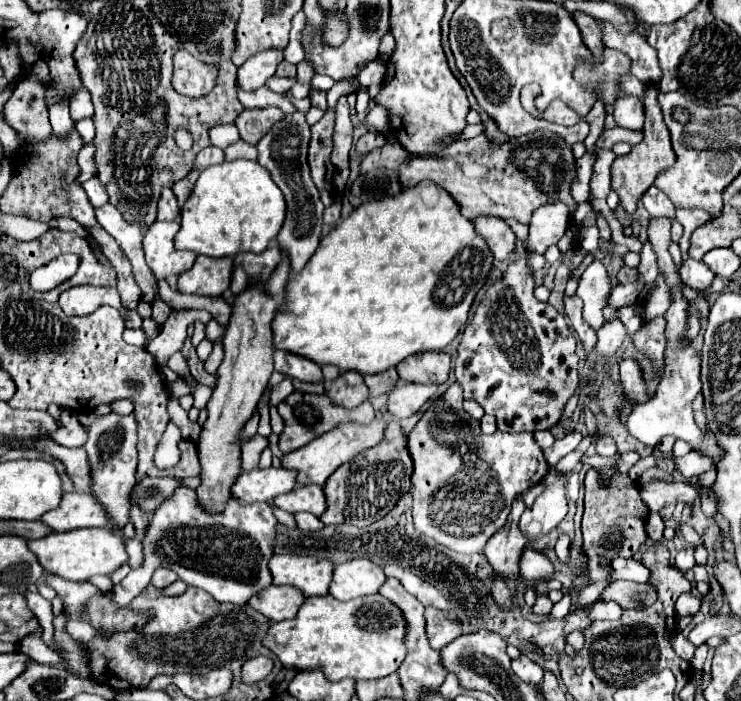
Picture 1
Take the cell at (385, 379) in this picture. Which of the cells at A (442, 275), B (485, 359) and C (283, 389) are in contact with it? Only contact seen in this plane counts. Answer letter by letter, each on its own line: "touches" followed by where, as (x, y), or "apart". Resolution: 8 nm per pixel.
A: touches (379, 372)
B: apart
C: apart

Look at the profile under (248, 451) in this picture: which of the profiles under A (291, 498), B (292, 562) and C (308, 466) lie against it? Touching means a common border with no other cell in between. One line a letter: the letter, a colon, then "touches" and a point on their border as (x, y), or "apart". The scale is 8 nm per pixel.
A: apart
B: apart
C: apart

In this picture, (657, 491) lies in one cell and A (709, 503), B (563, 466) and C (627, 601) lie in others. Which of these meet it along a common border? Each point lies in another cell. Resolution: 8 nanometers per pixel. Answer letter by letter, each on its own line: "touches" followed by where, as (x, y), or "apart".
A: touches (700, 489)
B: apart
C: apart

